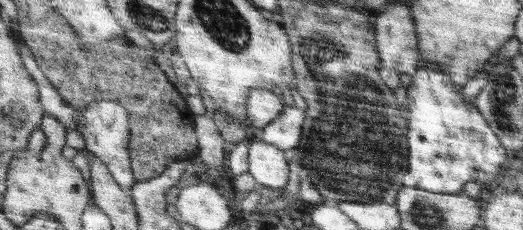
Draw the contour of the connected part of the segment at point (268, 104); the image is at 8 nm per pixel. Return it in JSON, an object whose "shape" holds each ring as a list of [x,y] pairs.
{"shape":[[[250,89],[248,101],[246,101],[246,114],[254,127],[264,128],[278,117],[278,113],[284,109],[283,98],[276,96],[272,90]]]}

